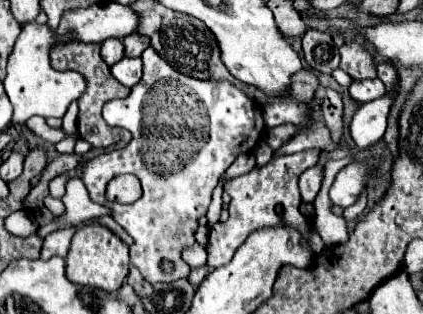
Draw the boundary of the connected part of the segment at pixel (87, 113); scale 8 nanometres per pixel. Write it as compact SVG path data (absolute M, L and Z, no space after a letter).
M81 41L61 43L61 45L55 45L51 49L51 55L49 57L51 57L51 67L53 69L59 69L59 71L75 69L75 71L79 71L87 79L87 91L79 99L79 119L77 119L79 137L83 141L91 143L91 147L111 147L111 145L117 145L117 143L127 145L131 141L131 133L127 129L113 129L113 127L109 127L101 119L101 107L109 99L127 97L129 95L129 89L125 85L121 85L119 81L113 79L113 75L109 73L109 67L105 65L105 61L99 55L99 45L89 45L89 43L81 43Z

